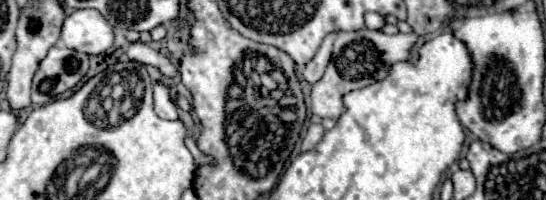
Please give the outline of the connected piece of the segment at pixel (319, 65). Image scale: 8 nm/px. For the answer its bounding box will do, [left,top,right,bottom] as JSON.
[304,33,336,83]

